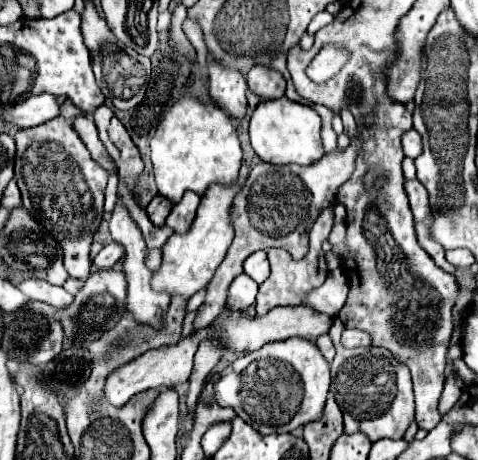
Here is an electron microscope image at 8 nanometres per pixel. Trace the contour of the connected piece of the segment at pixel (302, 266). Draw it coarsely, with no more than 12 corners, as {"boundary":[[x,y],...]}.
{"boundary":[[333,206],[311,228],[309,252],[293,260],[271,248],[271,274],[259,286],[257,314],[297,306],[329,274],[321,244]]}

